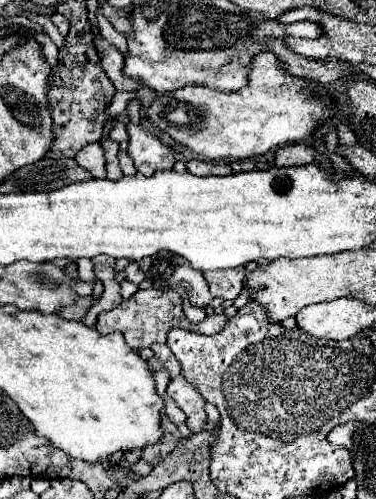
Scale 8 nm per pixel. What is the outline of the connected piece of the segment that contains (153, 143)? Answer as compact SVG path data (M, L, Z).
M127 124L129 132L129 144L131 144L131 160L135 162L135 168L145 174L153 176L159 170L171 170L175 164L175 154L171 146L165 146L161 140L145 132L141 126Z

